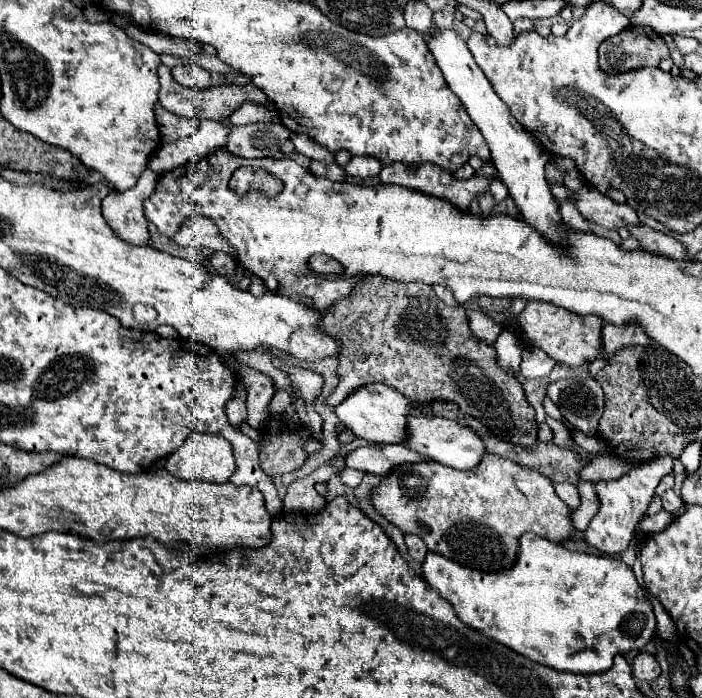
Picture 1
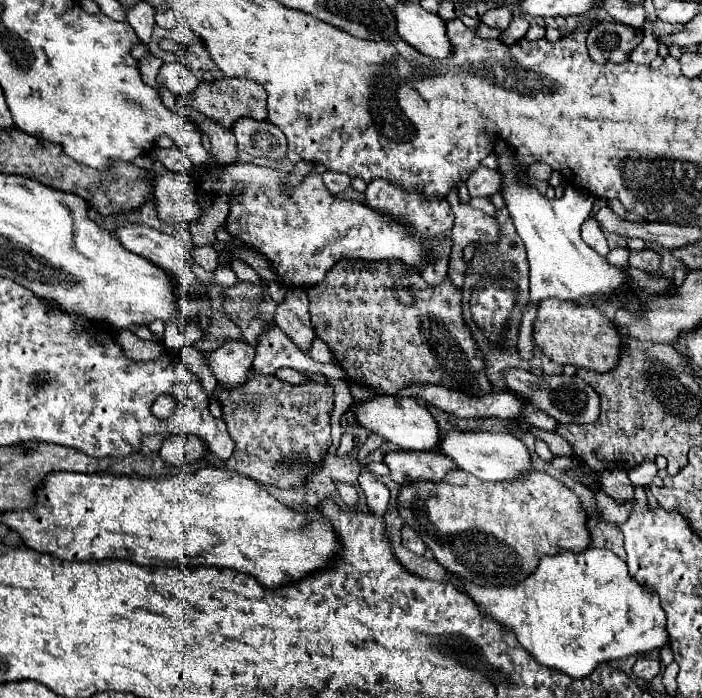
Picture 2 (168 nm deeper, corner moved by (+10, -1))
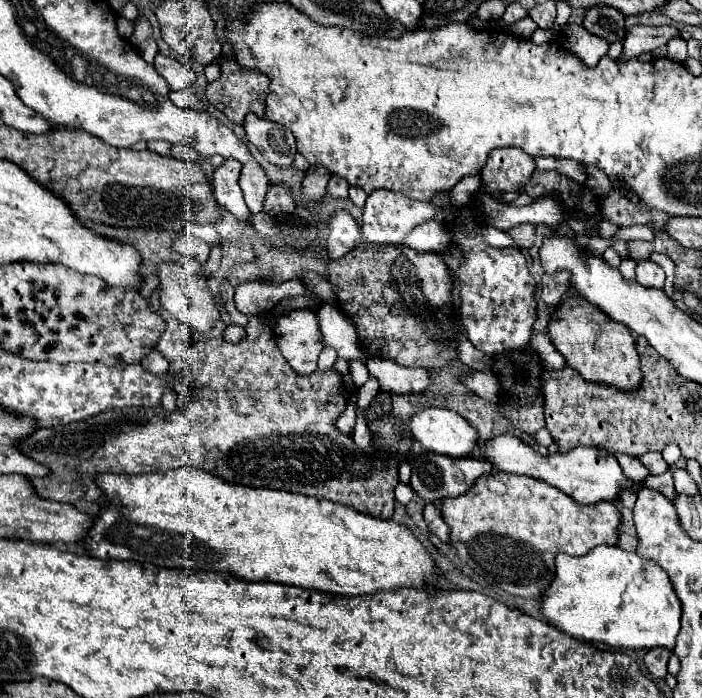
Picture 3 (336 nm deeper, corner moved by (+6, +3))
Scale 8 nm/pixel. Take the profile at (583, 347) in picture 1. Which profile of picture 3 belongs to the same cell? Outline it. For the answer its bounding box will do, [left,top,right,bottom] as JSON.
[547,296,641,390]

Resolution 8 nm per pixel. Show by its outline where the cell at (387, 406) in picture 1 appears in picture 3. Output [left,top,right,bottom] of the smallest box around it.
[409,408,477,456]

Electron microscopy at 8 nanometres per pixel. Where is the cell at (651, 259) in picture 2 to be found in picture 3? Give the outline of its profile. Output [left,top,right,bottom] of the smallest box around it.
[637,260,665,288]

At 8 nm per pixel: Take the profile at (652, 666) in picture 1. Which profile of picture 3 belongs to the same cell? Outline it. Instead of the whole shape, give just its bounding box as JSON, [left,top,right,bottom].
[645,648,671,678]

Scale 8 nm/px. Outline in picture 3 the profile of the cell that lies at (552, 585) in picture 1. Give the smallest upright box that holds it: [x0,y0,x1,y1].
[539,546,681,648]

